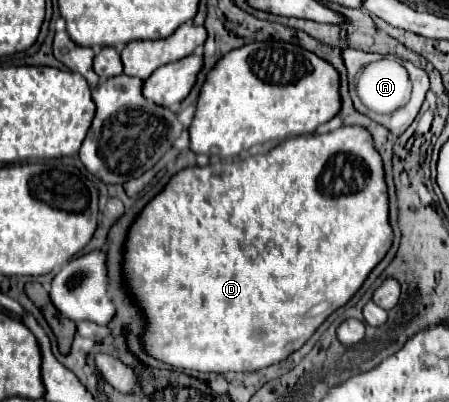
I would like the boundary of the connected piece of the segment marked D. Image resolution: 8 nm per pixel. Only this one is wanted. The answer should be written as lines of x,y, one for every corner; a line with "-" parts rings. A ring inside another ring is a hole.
346,125
322,135
286,139
268,153
254,155
244,161
229,163
213,158
206,167
188,167
176,173
164,191
156,195
132,223
124,251
124,275
130,293
146,313
148,327
144,333
144,347
152,357
178,369
202,373
244,373
280,363
298,351
338,307
344,307
358,293
372,269
386,257
392,241
394,231
388,219
388,191
382,157
374,147
374,139
368,129
360,125

